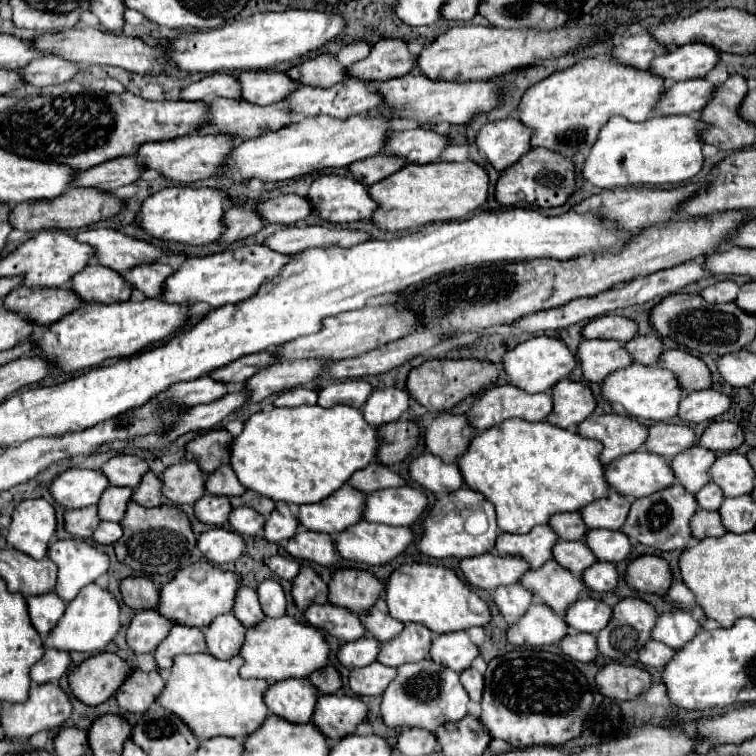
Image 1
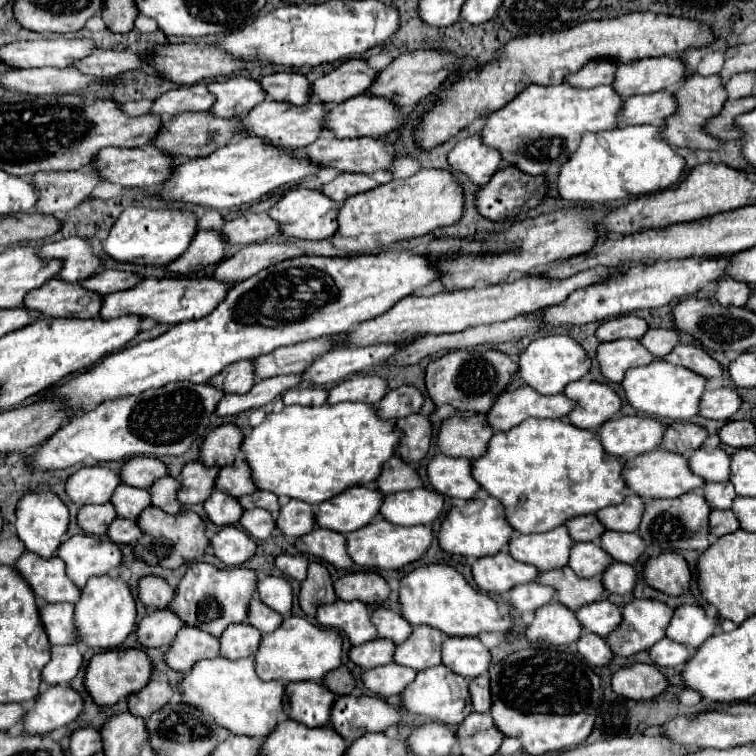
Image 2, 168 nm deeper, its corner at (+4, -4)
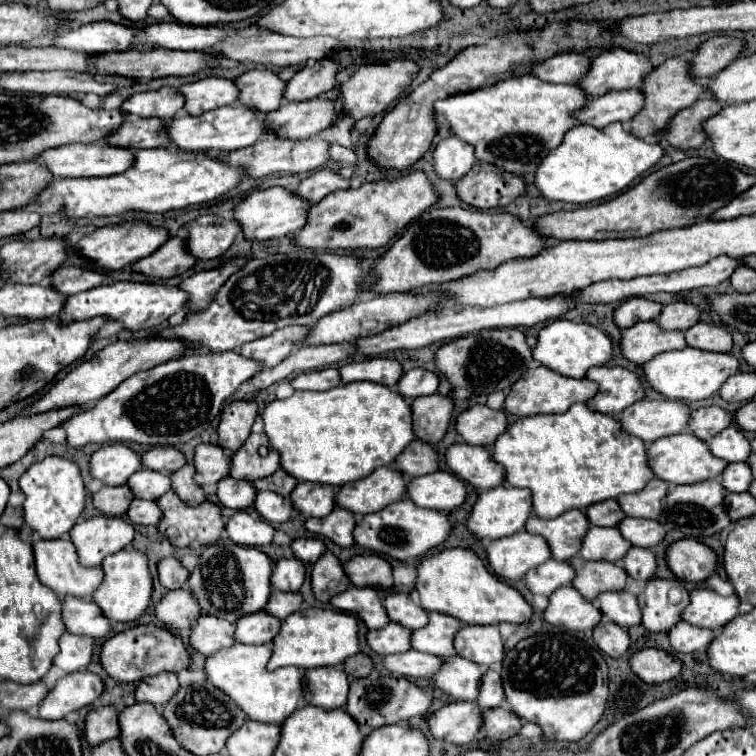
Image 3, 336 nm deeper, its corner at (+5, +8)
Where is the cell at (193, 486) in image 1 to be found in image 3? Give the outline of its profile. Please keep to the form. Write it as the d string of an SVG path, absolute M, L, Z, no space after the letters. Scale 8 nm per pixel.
M199 444L195 450L195 480L201 486L217 484L221 478L229 476L231 458L217 444Z

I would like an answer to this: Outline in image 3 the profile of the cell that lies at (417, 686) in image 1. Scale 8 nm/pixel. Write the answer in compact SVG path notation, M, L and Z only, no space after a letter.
M453 656L443 662L443 668L433 676L433 682L437 682L437 688L453 696L455 700L473 702L479 694L481 676L483 670L479 664L463 656Z

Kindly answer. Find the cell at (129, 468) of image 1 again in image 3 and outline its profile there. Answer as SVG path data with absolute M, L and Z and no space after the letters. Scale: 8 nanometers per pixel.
M155 446L147 452L143 452L143 466L153 468L153 470L161 470L167 474L177 472L181 466L185 466L185 454L173 446Z

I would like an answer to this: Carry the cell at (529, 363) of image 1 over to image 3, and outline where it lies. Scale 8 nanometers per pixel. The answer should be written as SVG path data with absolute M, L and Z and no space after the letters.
M553 320L539 332L539 342L533 350L533 358L551 370L569 376L569 378L585 378L587 370L593 366L603 366L613 356L613 342L609 334L601 328L591 326L587 322L571 322L571 320Z

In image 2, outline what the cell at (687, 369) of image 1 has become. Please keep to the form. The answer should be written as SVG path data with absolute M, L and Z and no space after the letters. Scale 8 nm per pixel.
M678 344L666 358L666 362L682 366L682 368L690 368L692 372L696 372L698 376L712 380L712 378L720 378L722 376L722 368L716 360L712 360L702 348L698 346L684 346Z

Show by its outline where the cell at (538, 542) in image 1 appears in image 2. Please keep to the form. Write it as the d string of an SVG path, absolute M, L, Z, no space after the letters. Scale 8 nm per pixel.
M558 526L546 534L512 534L508 552L526 564L534 564L540 572L562 568L568 564L572 540L566 526Z

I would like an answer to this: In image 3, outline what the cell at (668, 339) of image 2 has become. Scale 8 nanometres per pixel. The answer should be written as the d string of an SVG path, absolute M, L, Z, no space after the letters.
M679 300L679 302L667 304L661 316L657 318L657 322L661 322L661 328L665 330L687 330L699 322L699 316L701 316L701 310L695 304Z

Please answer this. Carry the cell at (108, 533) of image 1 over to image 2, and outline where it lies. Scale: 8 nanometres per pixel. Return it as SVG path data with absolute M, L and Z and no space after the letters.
M116 518L116 520L108 526L106 536L108 536L112 542L116 542L116 544L132 544L134 540L138 540L140 530L138 530L136 522Z

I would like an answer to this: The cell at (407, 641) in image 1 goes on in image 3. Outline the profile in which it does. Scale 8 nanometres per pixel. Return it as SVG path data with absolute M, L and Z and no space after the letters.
M431 612L429 624L425 628L419 628L413 632L413 648L421 652L429 652L441 658L455 656L455 646L453 638L457 630L461 628L461 620L441 614L441 612Z

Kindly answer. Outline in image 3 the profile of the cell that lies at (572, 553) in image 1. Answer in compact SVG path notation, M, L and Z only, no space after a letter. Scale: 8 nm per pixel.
M591 526L579 554L585 560L621 562L623 556L629 552L629 548L631 548L631 542L625 540L617 528Z

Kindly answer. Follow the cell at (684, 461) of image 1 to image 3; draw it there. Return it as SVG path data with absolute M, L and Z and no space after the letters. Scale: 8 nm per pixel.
M729 426L725 428L725 432L719 432L711 440L711 452L727 462L743 462L751 454L751 444L743 430L739 430L737 426Z

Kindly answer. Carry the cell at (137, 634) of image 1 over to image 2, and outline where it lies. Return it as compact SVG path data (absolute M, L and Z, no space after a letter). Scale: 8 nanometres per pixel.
M168 608L154 610L140 620L136 638L142 648L168 648L170 640L174 640L182 626L182 620L178 620L178 616L174 616Z

